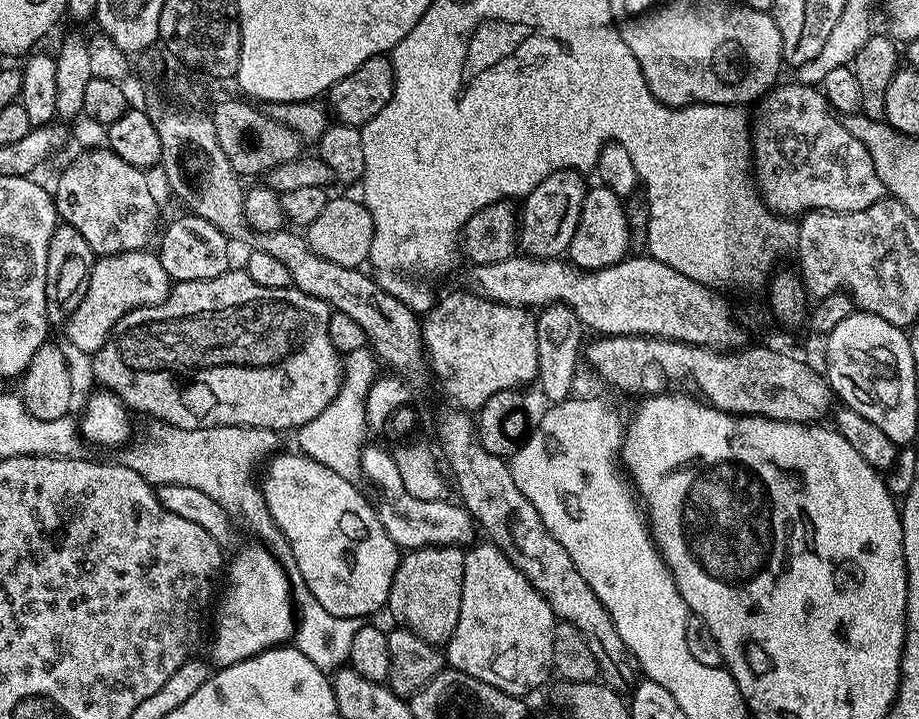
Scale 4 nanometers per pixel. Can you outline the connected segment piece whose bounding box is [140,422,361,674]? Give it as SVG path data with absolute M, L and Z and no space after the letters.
M156 422L151 426L153 428L149 430L148 437L140 444L144 451L142 471L146 483L153 486L194 486L194 490L210 494L210 498L214 498L218 506L225 508L229 516L239 523L241 520L256 535L253 537L257 541L272 550L286 570L292 587L294 608L298 613L294 646L325 674L335 673L337 668L345 667L348 664L350 646L354 643L354 634L358 634L361 621L350 616L330 614L330 610L326 610L326 606L322 606L322 602L318 602L318 598L310 594L302 578L302 570L298 570L298 562L294 562L294 554L280 535L280 529L266 506L261 485L257 477L256 480L252 477L256 463L260 459L263 461L271 457L277 451L277 432L273 428L254 426L214 426L198 430L182 430L163 422Z

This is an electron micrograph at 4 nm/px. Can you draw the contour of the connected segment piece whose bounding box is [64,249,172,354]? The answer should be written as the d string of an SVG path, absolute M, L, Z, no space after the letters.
M140 249L99 257L93 263L90 283L82 302L65 320L64 330L69 342L82 352L95 354L105 344L118 318L142 305L156 305L164 301L171 285L171 276L162 266L159 255L153 251Z

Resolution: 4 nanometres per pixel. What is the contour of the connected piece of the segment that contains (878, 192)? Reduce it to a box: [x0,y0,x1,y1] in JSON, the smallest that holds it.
[750,82,886,218]

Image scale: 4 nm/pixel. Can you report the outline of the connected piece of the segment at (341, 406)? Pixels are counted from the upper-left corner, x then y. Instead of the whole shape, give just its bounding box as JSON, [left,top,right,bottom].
[297,364,378,481]

